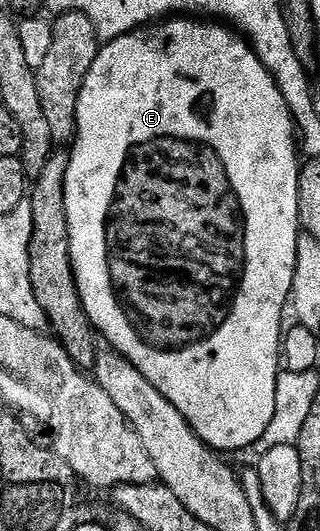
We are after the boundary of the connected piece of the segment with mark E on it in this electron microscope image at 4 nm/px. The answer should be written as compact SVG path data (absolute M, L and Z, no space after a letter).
M169 17L149 26L140 27L137 31L131 31L117 39L107 40L101 46L100 55L94 61L84 82L82 93L78 97L76 138L70 147L68 168L66 169L66 217L70 221L70 257L76 274L76 284L82 297L82 305L97 332L102 336L103 342L105 339L106 342L112 343L111 350L134 365L134 368L138 369L138 372L142 373L142 376L146 377L146 380L150 381L150 384L154 385L154 388L158 389L158 392L162 393L171 405L174 405L175 409L178 409L178 413L182 413L182 417L186 417L188 424L196 430L197 437L217 453L240 451L243 447L255 448L256 442L262 437L262 433L266 433L271 419L274 418L274 393L278 385L278 375L282 370L280 345L282 328L285 326L284 306L286 308L289 306L290 296L298 279L296 247L302 234L300 210L298 209L301 166L302 159L298 154L298 128L296 122L292 120L292 114L282 97L279 85L276 84L270 72L264 68L262 61L256 55L256 50L253 49L247 38L220 21L205 21L200 17Z

